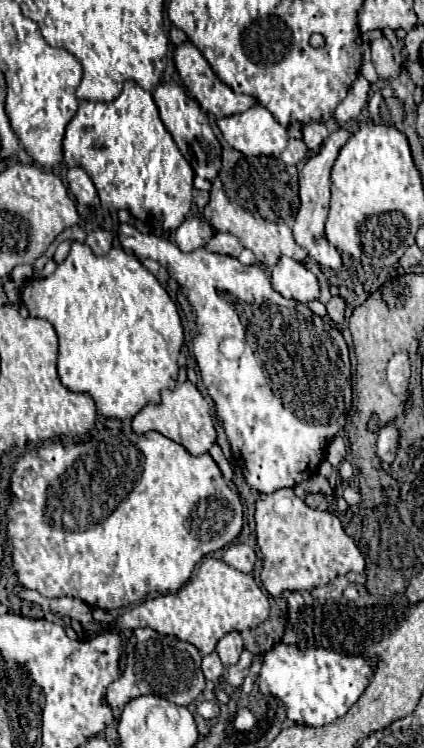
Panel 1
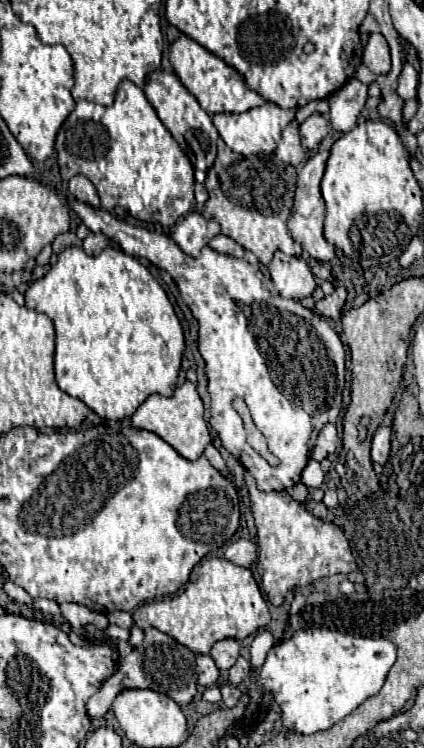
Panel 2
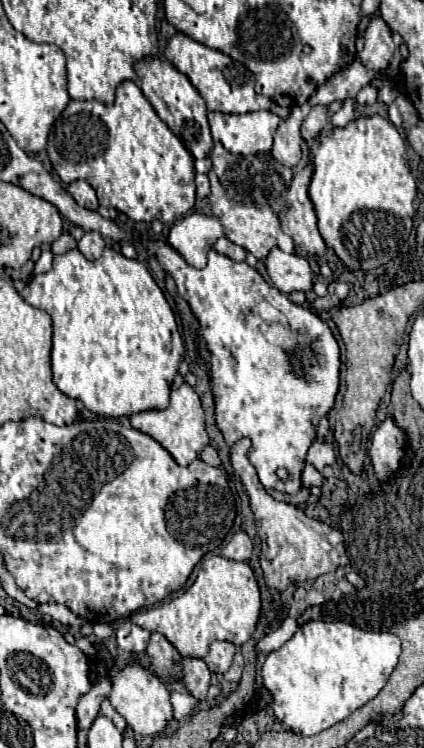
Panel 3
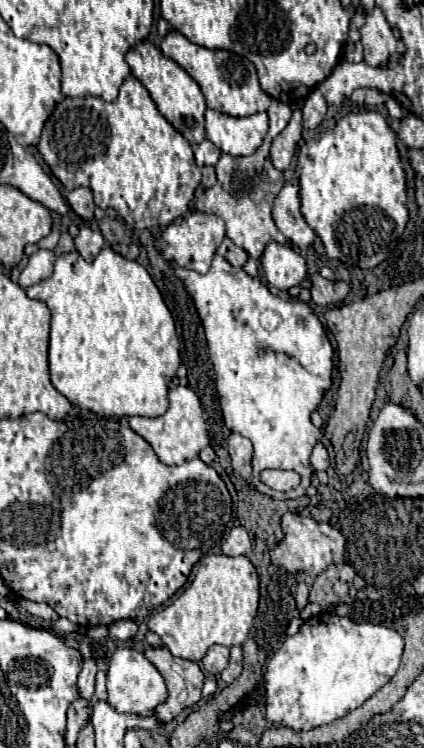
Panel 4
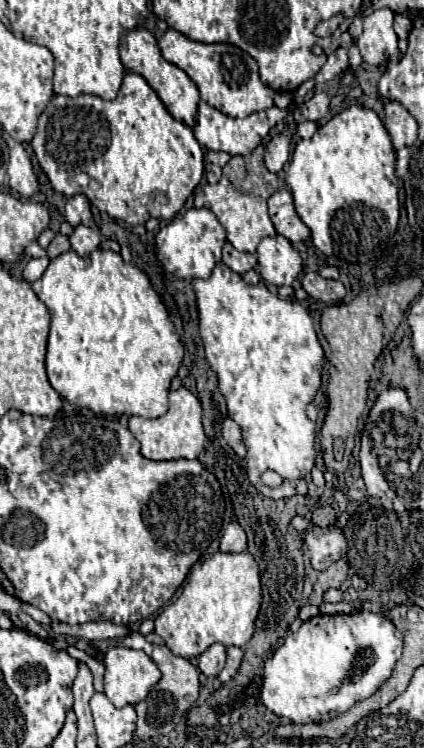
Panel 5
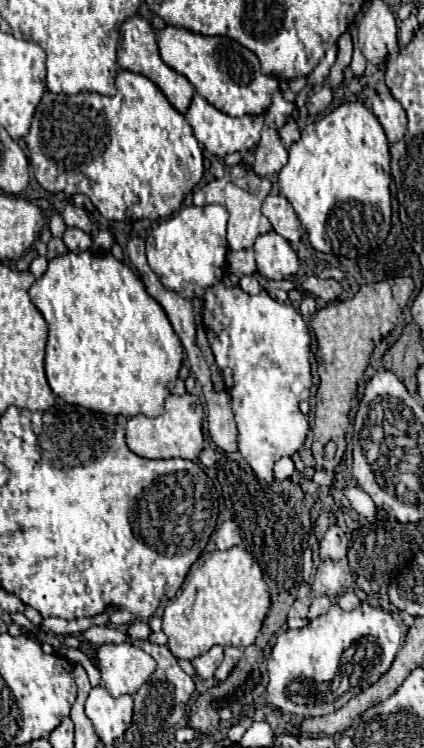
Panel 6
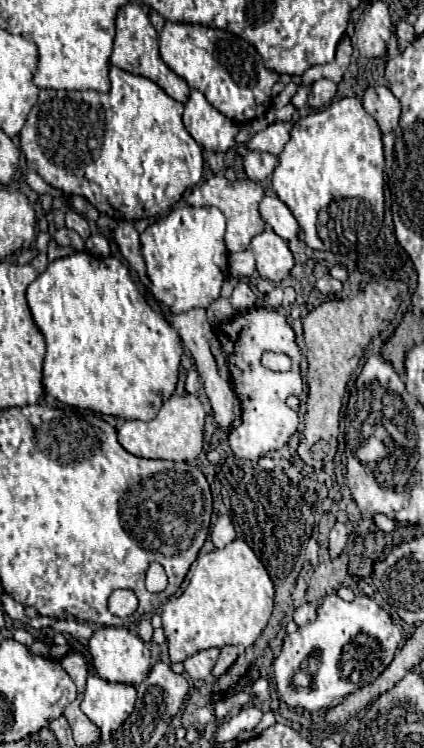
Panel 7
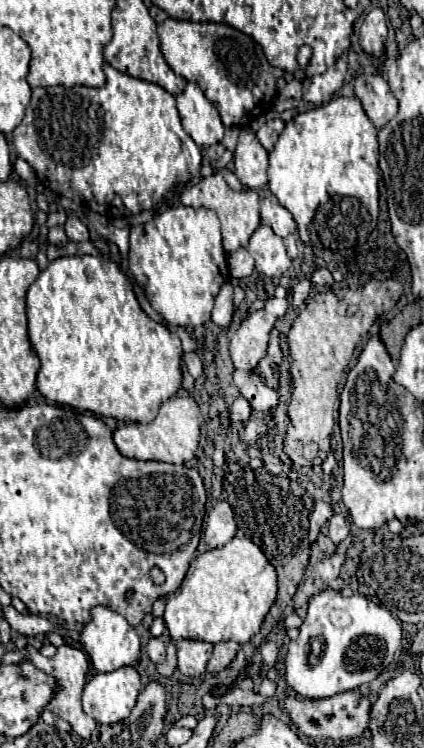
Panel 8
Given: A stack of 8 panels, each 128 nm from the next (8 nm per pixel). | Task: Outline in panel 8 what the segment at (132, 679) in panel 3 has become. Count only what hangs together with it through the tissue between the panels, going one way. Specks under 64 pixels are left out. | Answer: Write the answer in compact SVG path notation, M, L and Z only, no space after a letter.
M96 606L92 610L92 622L88 622L80 634L80 644L88 652L92 666L98 672L114 672L124 666L140 664L140 638L136 630L116 612L110 612L104 606Z

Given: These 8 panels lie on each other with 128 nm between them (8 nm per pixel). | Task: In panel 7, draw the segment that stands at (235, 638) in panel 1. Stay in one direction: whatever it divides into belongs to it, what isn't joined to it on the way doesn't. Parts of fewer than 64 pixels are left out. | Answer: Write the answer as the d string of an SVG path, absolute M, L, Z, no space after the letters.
M208 648L208 650L202 650L194 656L190 656L186 662L184 662L184 668L186 672L194 678L194 680L204 680L210 676L214 664L216 664L216 658L220 654L220 648Z

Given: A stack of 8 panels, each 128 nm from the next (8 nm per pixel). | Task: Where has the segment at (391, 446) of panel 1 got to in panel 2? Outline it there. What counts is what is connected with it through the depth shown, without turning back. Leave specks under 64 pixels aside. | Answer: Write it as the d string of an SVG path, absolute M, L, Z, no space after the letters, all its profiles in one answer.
M380 426L374 432L374 440L372 440L372 460L378 464L386 464L390 454L390 428L388 426Z

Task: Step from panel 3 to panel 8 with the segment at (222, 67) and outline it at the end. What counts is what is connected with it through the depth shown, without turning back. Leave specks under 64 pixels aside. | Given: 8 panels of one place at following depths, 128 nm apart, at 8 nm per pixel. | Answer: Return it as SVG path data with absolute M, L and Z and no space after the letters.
M168 18L158 26L158 36L168 66L178 76L192 80L202 88L206 98L220 112L224 126L248 126L272 106L276 80L282 78L284 72L268 64L262 48L250 36L228 24L174 18Z

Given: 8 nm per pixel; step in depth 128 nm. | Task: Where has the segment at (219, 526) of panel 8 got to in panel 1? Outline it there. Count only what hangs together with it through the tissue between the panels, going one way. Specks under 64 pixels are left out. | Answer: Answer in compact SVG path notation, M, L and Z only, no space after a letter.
M230 544L224 550L222 560L228 566L232 566L232 568L244 572L244 574L252 574L252 568L254 568L254 562L256 562L256 552L246 544Z

